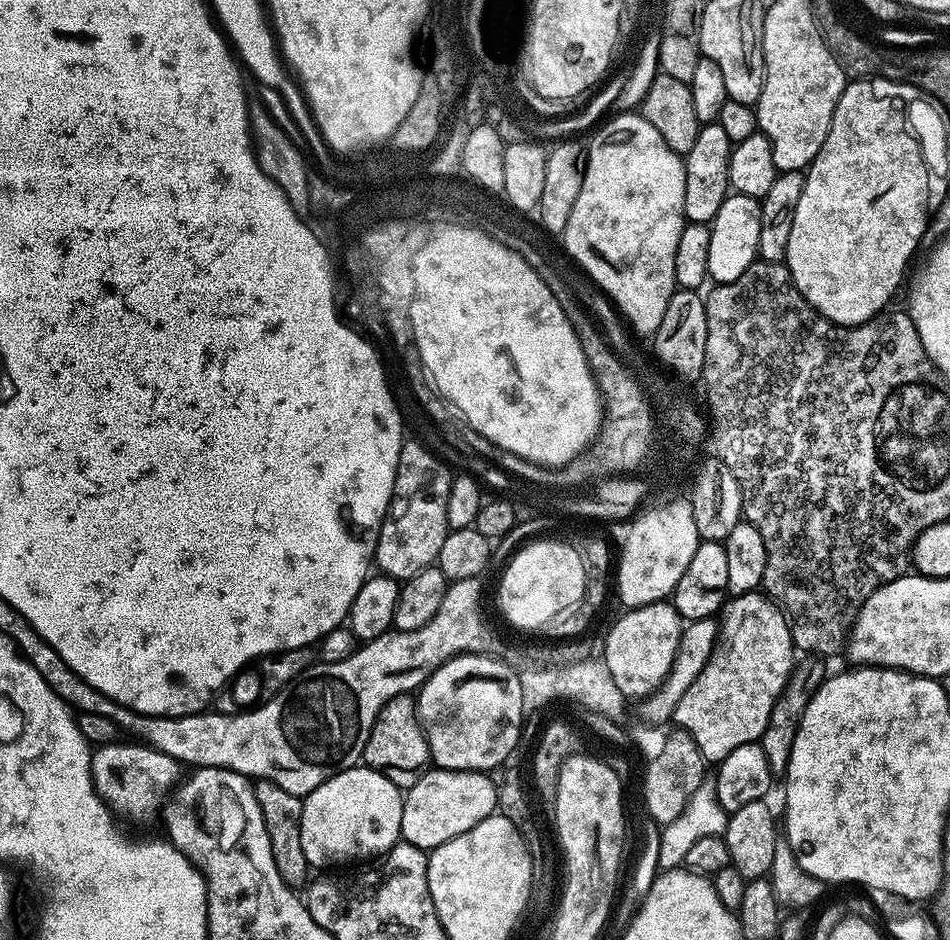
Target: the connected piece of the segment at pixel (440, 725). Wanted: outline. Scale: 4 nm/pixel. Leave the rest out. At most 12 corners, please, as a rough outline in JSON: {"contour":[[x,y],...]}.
{"contour":[[499,655],[421,683],[431,763],[488,772],[517,751],[524,697]]}

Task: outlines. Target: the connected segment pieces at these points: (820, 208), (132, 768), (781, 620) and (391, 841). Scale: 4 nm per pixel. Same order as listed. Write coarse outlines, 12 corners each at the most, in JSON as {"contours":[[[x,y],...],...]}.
{"contours":[[[845,83],[784,255],[848,328],[891,305],[924,231],[900,114]],[[146,744],[93,751],[96,791],[118,812],[159,805],[181,765]],[[763,591],[723,605],[672,712],[708,762],[759,741],[794,671]],[[360,764],[303,797],[311,867],[387,855],[403,791]]]}

